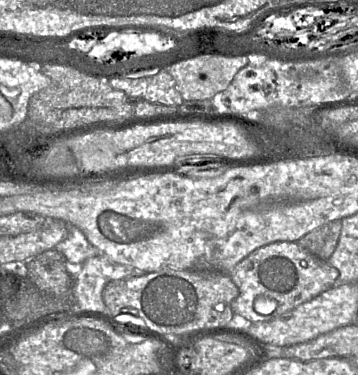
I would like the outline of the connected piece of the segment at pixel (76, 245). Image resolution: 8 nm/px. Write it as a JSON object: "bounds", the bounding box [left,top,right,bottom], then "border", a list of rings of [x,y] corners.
{"bounds":[54,223,102,264],"border":[[[67,223],[67,236],[54,249],[74,264],[83,264],[88,258],[102,254],[79,228],[70,223]]]}

